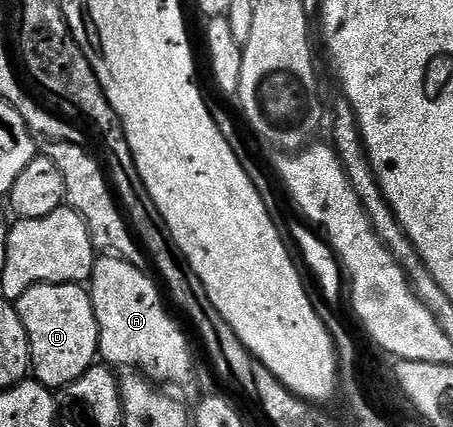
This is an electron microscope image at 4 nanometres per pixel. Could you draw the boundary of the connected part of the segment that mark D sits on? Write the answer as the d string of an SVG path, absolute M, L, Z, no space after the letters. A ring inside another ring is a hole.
M42 282L20 296L17 309L29 336L30 373L34 381L48 388L62 388L73 384L90 366L96 365L99 352L97 316L93 312L91 295L82 285Z

